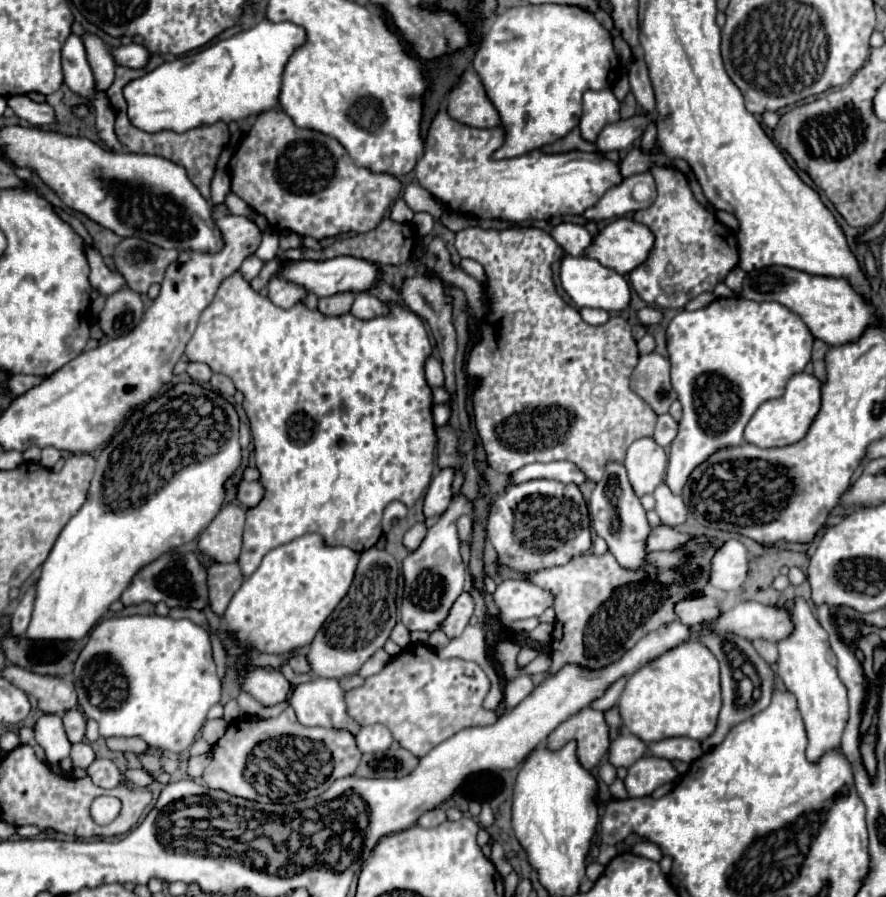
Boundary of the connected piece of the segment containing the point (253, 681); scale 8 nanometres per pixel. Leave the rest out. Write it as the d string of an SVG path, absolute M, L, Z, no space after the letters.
M256 668L252 674L244 676L242 690L250 692L260 704L274 706L288 698L292 684L280 672L268 672L264 668Z

